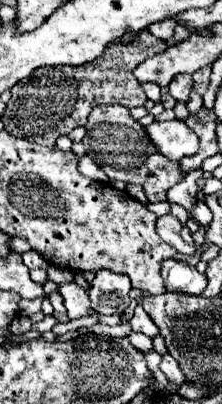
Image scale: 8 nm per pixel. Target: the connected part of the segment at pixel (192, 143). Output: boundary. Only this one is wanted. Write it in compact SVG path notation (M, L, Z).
M182 120L154 122L146 126L148 136L154 140L158 150L170 160L182 160L184 156L194 156L200 148L200 140Z

